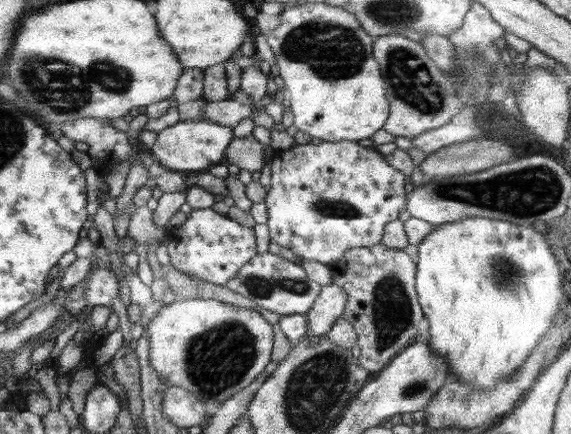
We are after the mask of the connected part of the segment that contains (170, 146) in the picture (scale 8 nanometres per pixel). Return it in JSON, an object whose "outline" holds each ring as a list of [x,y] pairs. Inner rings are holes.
{"outline":[[[178,121],[174,126],[158,133],[156,143],[147,147],[151,156],[166,169],[186,175],[189,171],[200,171],[210,165],[224,163],[225,152],[235,136],[230,127],[213,124],[211,121]]]}

